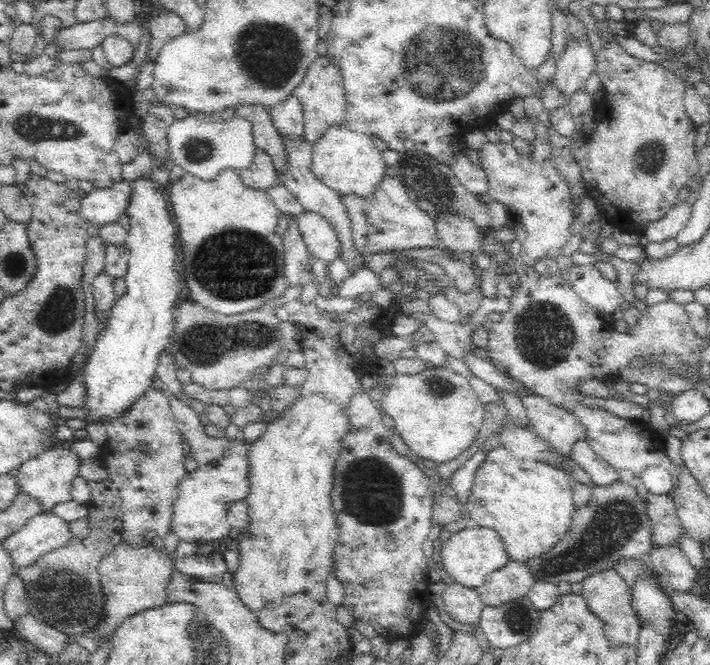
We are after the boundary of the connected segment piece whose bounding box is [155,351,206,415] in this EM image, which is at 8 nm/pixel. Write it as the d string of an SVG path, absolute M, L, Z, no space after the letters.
M168 351L160 354L158 366L156 366L156 375L164 383L166 393L174 396L174 399L179 400L195 410L199 415L205 412L206 403L193 398L190 394L185 392L185 386L182 382L178 382L176 376L176 363Z

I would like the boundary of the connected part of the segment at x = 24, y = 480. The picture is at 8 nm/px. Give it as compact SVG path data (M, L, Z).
M58 444L46 452L42 452L40 456L24 462L18 468L17 487L19 494L25 494L25 496L35 500L40 505L42 513L52 513L57 506L72 501L70 492L74 478L78 476L80 462L81 460L69 451L66 444Z

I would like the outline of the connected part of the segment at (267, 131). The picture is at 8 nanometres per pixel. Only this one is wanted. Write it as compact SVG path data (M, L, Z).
M238 103L233 108L238 115L252 123L254 144L264 149L272 157L276 171L280 174L285 168L286 153L283 149L278 129L276 129L270 108L264 104Z

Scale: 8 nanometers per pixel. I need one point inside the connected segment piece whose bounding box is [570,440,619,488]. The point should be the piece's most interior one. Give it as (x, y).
(601, 473)

